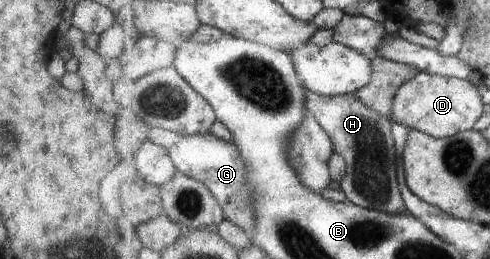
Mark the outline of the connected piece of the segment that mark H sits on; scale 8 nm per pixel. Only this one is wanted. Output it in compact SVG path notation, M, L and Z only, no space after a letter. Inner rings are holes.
M308 89L305 92L308 113L329 133L336 153L347 163L345 178L336 185L344 191L348 201L371 210L408 215L409 209L402 197L398 179L402 165L398 163L398 151L393 138L394 121L362 103L354 94L323 96Z

